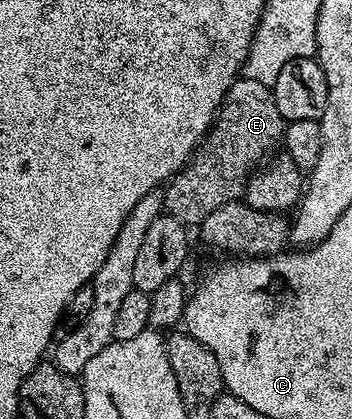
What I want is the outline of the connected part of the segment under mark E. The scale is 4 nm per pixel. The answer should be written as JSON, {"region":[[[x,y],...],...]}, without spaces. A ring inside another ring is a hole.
{"region":[[[251,76],[234,81],[221,109],[201,144],[194,150],[185,168],[180,169],[164,188],[164,208],[182,224],[198,226],[216,206],[239,199],[256,169],[282,144],[287,121],[276,110],[271,85],[256,82]]]}

